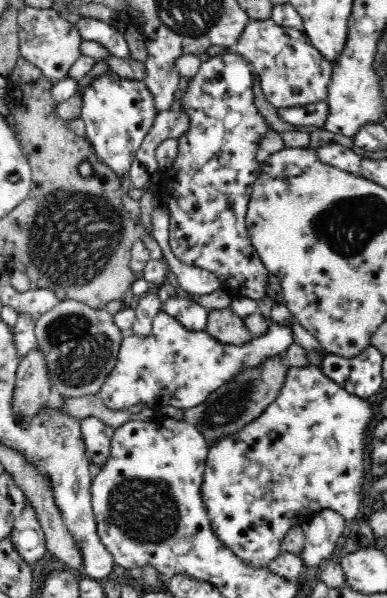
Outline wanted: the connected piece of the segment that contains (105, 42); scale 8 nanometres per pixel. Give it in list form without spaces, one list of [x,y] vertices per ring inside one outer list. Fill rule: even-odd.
[[[84,16],[79,17],[76,26],[83,40],[97,41],[107,49],[110,55],[115,57],[132,58],[127,41],[115,27]]]

